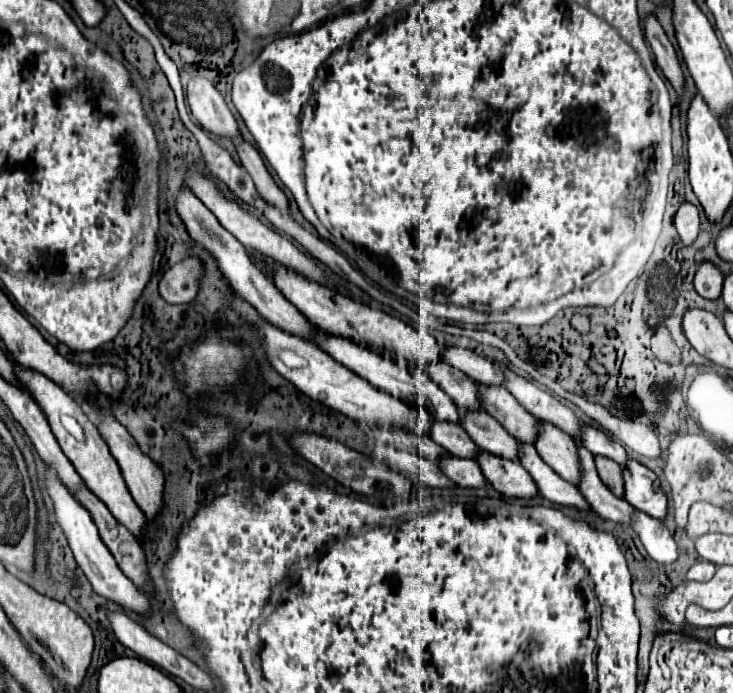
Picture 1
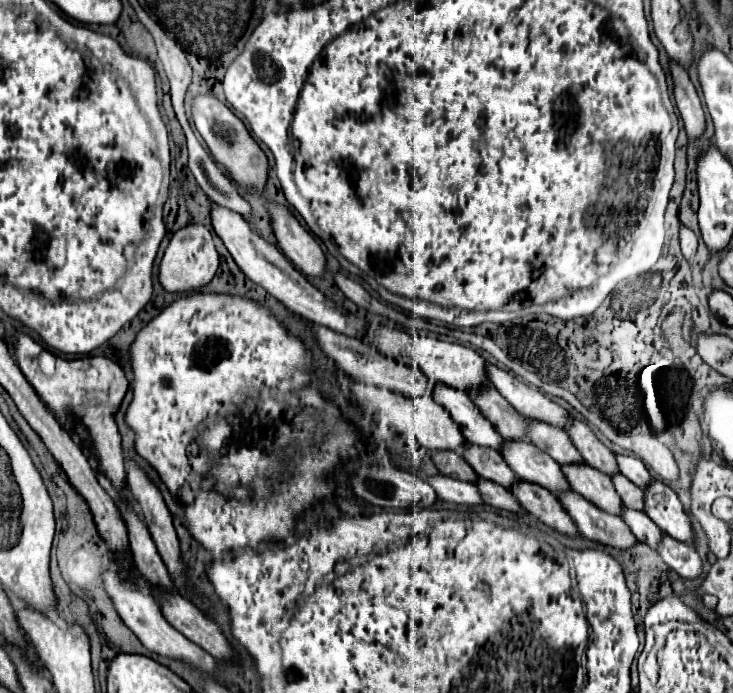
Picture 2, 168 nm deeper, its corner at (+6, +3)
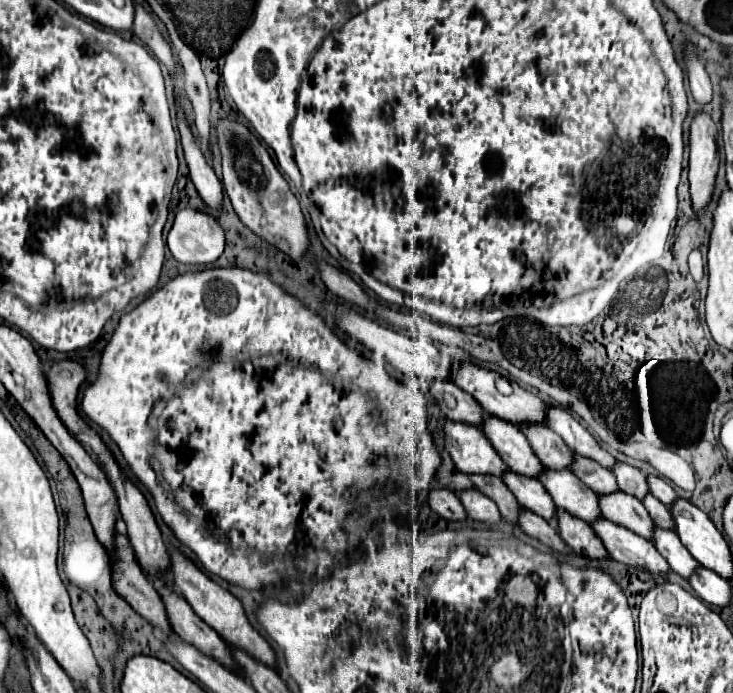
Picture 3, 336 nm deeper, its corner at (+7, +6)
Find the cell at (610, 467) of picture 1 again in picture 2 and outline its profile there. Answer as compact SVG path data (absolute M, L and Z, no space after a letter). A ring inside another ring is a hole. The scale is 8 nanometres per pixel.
M612 474L610 480L612 480L612 484L626 508L632 508L632 510L644 508L644 492L640 486L632 484L626 476L620 476L620 474Z

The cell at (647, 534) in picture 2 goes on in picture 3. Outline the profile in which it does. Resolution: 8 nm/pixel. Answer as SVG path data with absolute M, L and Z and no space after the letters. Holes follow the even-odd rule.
M657 529L655 531L655 543L657 551L669 561L671 569L681 575L683 579L689 579L697 573L697 569L701 567L699 561L685 549L685 545L679 541L679 537L671 531L665 529Z

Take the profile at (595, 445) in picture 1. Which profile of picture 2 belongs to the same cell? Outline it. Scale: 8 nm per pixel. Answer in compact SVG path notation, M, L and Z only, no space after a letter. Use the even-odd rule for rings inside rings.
M616 454L616 464L618 464L618 470L620 470L628 480L632 480L636 486L640 486L640 488L646 486L646 484L650 482L650 478L652 478L640 458Z

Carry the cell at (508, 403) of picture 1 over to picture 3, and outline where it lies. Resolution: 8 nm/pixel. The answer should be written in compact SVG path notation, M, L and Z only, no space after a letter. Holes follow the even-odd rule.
M575 455L575 471L573 471L585 485L589 485L597 495L607 495L607 493L615 493L619 491L619 485L615 481L615 475L611 471L607 471L605 467L601 467L599 463Z

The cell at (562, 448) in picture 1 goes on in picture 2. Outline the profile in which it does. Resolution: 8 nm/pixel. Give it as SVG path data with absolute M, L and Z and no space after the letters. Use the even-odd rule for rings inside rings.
M572 462L560 466L564 478L568 480L570 488L578 494L582 494L586 500L596 504L598 508L606 510L608 514L616 514L622 508L620 498L616 496L616 490L612 488L610 476L604 472L598 472L586 462Z

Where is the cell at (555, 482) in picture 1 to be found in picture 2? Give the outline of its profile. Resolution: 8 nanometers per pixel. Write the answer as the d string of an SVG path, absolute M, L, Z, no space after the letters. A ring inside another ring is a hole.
M564 490L558 492L556 498L570 514L574 524L578 526L578 532L584 538L594 540L598 544L610 544L616 548L630 548L636 542L632 532L628 532L628 526L622 520L618 520L618 516L612 516L592 506L592 502L588 502L578 492Z

